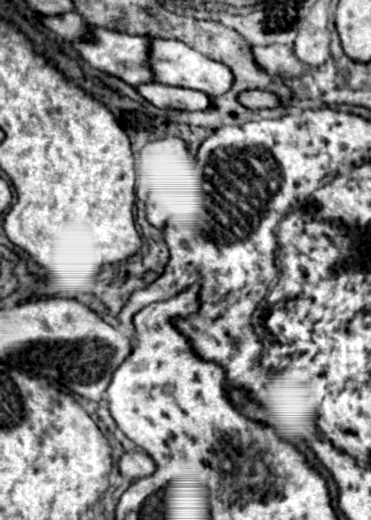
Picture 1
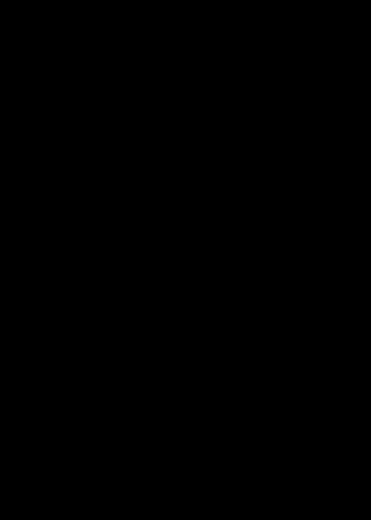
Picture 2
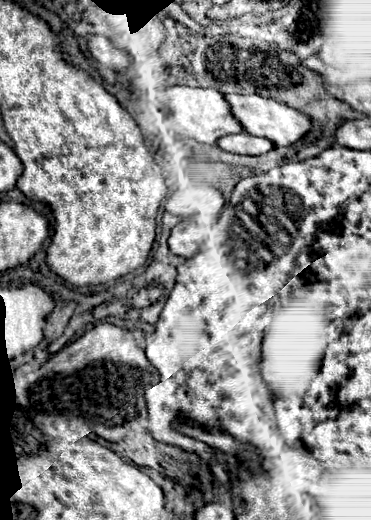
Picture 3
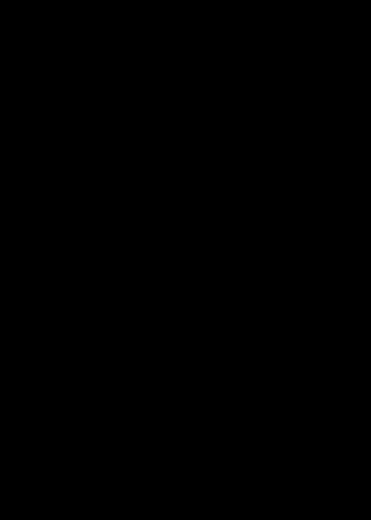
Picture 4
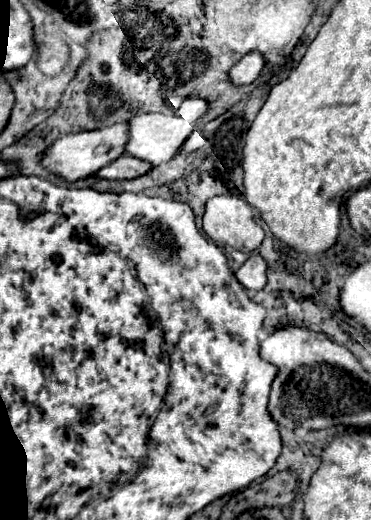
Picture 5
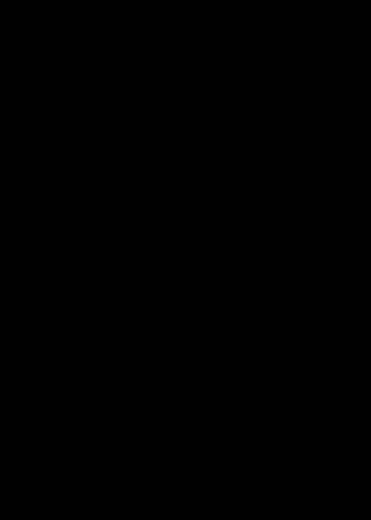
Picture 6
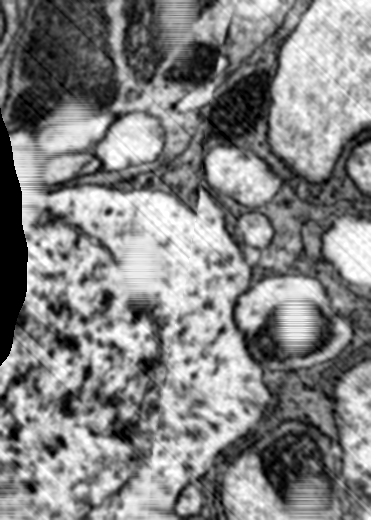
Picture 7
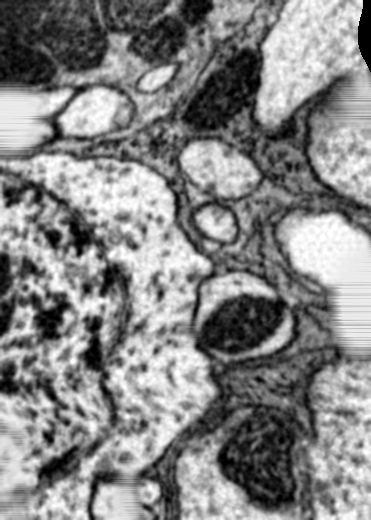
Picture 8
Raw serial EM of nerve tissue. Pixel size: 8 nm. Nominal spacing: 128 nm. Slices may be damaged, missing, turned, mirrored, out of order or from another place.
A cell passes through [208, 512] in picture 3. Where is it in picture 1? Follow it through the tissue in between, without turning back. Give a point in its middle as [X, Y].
[134, 466]

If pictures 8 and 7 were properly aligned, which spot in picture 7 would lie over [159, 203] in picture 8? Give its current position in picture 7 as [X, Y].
[182, 235]

